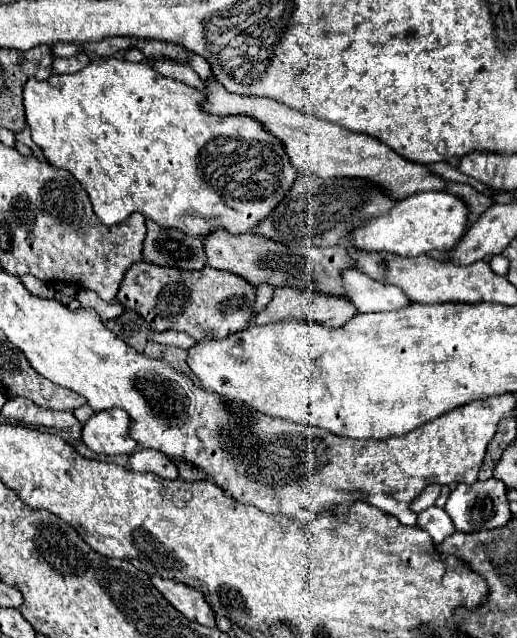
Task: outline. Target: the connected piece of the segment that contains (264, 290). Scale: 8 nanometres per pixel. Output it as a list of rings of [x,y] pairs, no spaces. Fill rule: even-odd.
[[[259,285],[259,287],[257,287],[257,303],[255,303],[255,311],[257,311],[257,313],[267,305],[267,301],[269,301],[271,295],[273,295],[273,291],[275,291],[273,285]]]

